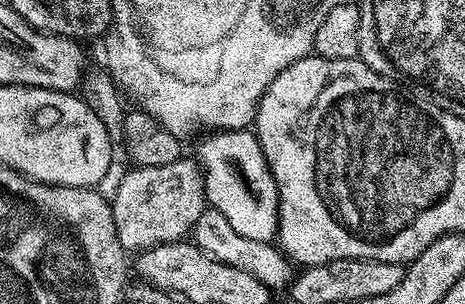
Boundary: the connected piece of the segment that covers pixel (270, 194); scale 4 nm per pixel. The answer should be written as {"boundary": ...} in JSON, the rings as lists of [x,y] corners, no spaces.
{"boundary":[[[245,129],[243,131],[212,131],[205,135],[208,136],[199,143],[196,159],[204,173],[207,202],[218,209],[242,237],[247,237],[252,241],[271,242],[279,232],[280,195],[277,193],[273,173],[269,169],[255,132]]]}

